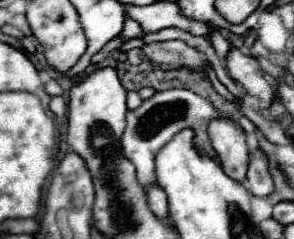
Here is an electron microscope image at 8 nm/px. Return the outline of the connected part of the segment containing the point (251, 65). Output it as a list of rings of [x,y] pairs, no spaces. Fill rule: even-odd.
[[[233,48],[227,56],[227,66],[229,66],[229,76],[235,82],[243,84],[247,94],[259,98],[261,108],[267,108],[273,98],[273,86],[259,72],[259,62],[255,58],[243,54],[241,50]]]

